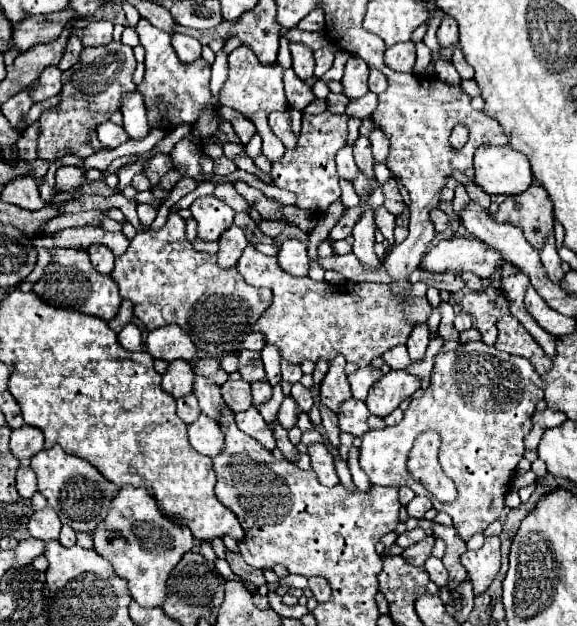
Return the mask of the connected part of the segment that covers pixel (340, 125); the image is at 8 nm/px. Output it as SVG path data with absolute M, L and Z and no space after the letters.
M323 112L317 116L303 114L303 130L293 150L287 150L285 156L271 166L271 180L273 186L289 190L297 194L299 208L311 210L315 216L323 216L327 208L341 196L339 176L335 168L335 154L347 142L347 114L331 114Z

